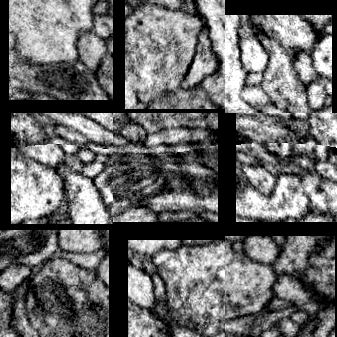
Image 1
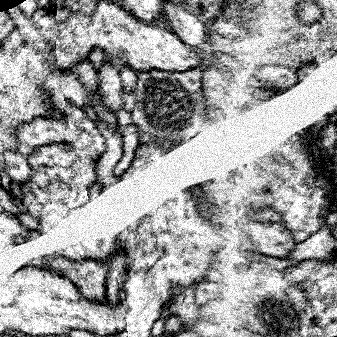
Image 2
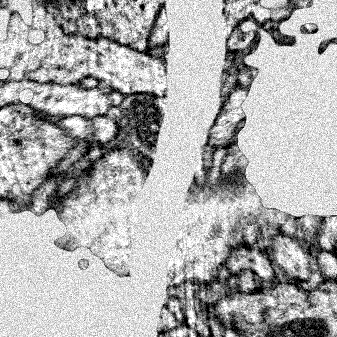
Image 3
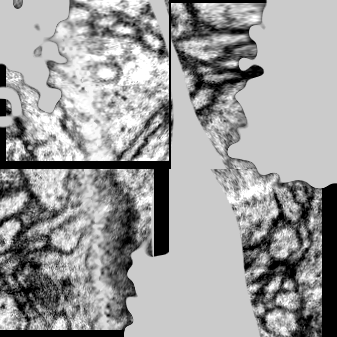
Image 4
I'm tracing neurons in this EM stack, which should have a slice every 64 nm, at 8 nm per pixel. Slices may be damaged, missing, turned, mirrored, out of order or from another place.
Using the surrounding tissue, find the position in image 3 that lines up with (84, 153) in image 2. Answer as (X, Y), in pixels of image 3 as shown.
(33, 154)

